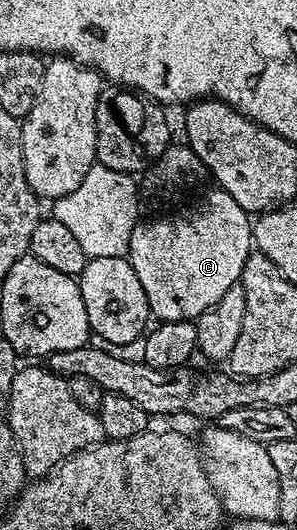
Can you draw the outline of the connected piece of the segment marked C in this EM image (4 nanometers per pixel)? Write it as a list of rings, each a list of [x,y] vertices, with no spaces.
[[[214,190],[207,196],[200,212],[192,214],[188,220],[151,220],[148,224],[136,223],[131,235],[129,259],[137,278],[141,278],[141,290],[145,290],[151,316],[156,321],[189,320],[196,321],[199,315],[209,310],[225,295],[229,286],[240,283],[245,270],[245,262],[253,251],[252,217],[229,194]]]

